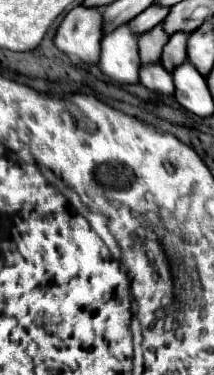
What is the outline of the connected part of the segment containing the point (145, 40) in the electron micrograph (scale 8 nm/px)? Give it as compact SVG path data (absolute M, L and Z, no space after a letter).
M161 26L145 32L139 36L139 56L141 56L141 66L145 64L157 64L161 56L163 44L169 40L169 36L161 30Z

